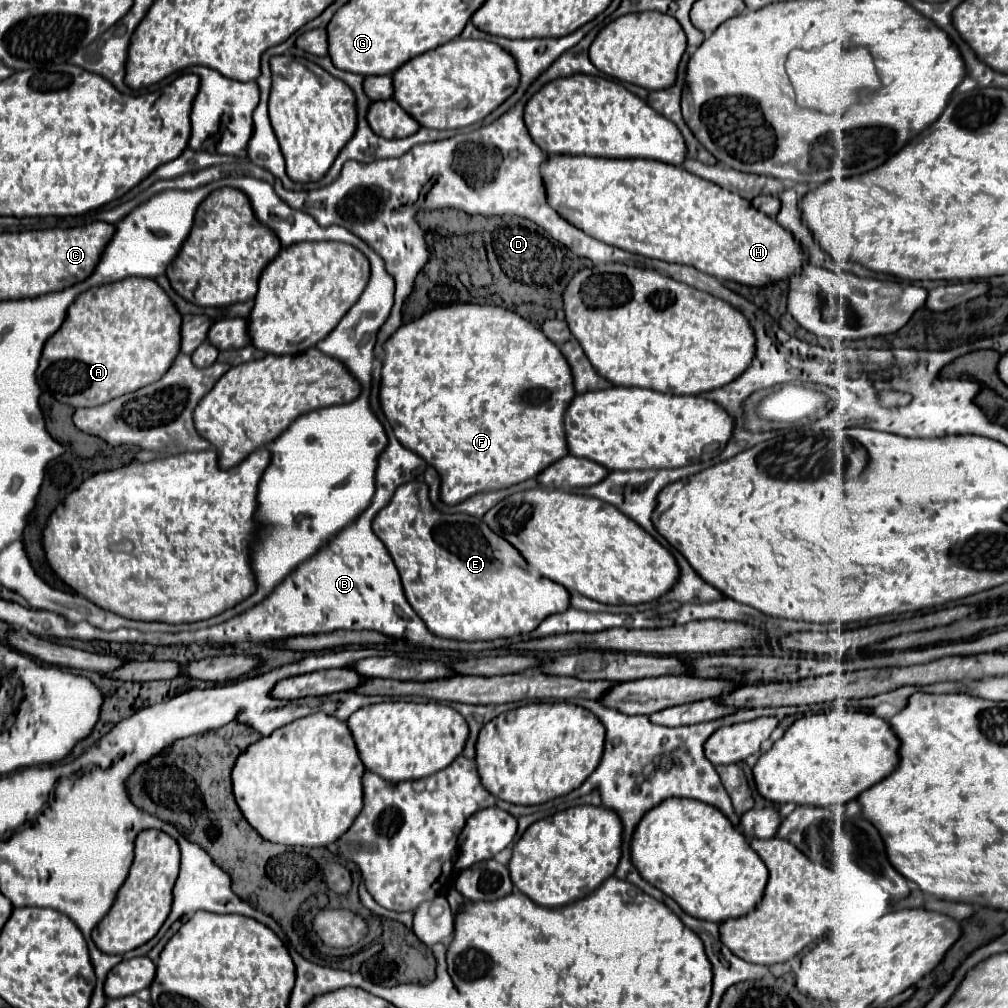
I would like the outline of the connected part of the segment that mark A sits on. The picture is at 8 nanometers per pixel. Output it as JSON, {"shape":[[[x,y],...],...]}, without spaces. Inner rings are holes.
{"shape":[[[128,277],[124,281],[88,289],[72,301],[64,325],[60,325],[60,329],[48,339],[48,345],[44,345],[44,353],[40,355],[40,365],[36,369],[36,381],[42,391],[66,405],[102,405],[114,397],[130,393],[132,389],[158,381],[168,371],[180,351],[180,321],[182,315],[152,279]]]}

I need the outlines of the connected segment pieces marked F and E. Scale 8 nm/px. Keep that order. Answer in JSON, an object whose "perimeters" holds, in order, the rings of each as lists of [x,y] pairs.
{"perimeters":[[[[455,303],[450,307],[432,309],[424,313],[420,319],[414,319],[406,325],[402,325],[400,331],[396,331],[386,343],[384,343],[384,355],[382,355],[382,381],[380,381],[380,405],[382,411],[392,425],[392,431],[396,439],[416,455],[420,455],[428,465],[432,465],[440,473],[440,499],[446,505],[458,505],[460,501],[486,491],[506,489],[514,483],[526,481],[536,477],[542,469],[552,465],[552,461],[558,461],[568,453],[566,439],[564,439],[564,411],[568,409],[570,401],[574,399],[576,391],[572,385],[572,373],[562,357],[560,349],[546,339],[546,335],[540,329],[534,329],[526,319],[512,311],[494,306],[480,305],[476,303]]],[[[410,481],[400,485],[390,503],[374,517],[372,529],[394,559],[408,603],[438,637],[460,641],[488,641],[498,637],[508,639],[520,633],[530,633],[540,621],[544,621],[544,617],[560,613],[568,607],[568,591],[558,583],[528,571],[522,555],[506,539],[490,531],[482,519],[462,513],[446,515],[436,511],[428,499],[426,483]]]]}

